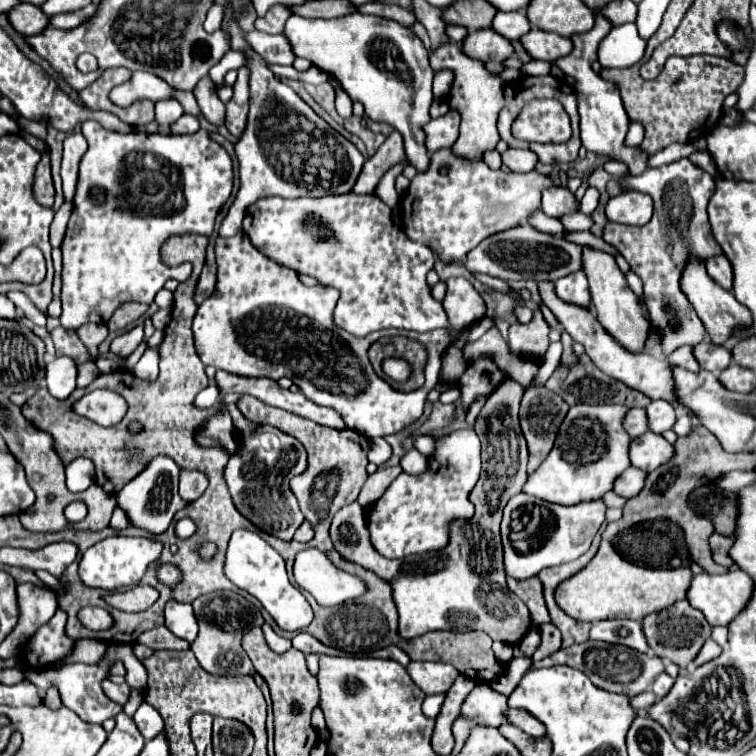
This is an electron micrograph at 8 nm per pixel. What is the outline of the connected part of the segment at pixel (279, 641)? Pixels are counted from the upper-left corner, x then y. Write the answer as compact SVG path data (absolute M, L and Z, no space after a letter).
M268 624L262 626L262 632L264 632L264 640L268 642L268 648L272 648L276 654L284 654L284 652L288 652L288 650L292 648L290 640L278 636L278 634L268 626Z

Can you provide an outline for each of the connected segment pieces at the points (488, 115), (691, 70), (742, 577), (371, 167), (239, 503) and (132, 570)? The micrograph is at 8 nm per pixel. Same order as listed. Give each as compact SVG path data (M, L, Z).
M460 44L440 46L436 52L430 54L430 64L432 64L434 72L438 72L442 68L450 68L456 74L447 100L452 108L460 110L462 124L460 124L458 142L452 146L452 152L460 154L460 158L484 158L484 152L494 150L500 140L500 134L496 130L496 116L498 116L500 108L504 106L504 98L502 98L504 82L496 74L488 72L484 68L484 62L462 54Z
M702 54L688 58L668 58L664 70L654 80L644 80L638 70L640 64L624 70L602 68L600 76L620 86L628 118L644 126L646 136L640 144L640 150L646 154L656 154L658 150L676 142L686 144L698 138L706 138L722 116L724 98L736 92L744 78L744 68L736 62Z
M730 570L726 574L698 574L692 578L686 600L692 608L700 610L710 626L728 626L728 622L746 606L752 594L752 580L742 570Z
M393 130L386 141L380 146L378 152L366 160L360 178L354 184L354 192L374 192L374 186L378 184L378 180L394 166L404 162L404 144L401 134L397 130Z
M228 404L228 412L240 440L238 450L230 456L224 472L232 502L236 510L240 510L240 514L244 514L244 518L248 518L258 530L288 542L292 540L296 528L304 522L304 516L294 494L288 488L288 482L292 476L306 470L306 450L296 438L280 432L278 428L258 426L246 420L236 404Z
M112 536L106 538L92 548L88 548L78 564L80 582L88 588L100 588L106 592L116 592L124 588L132 588L140 582L148 564L156 562L160 556L162 544L148 538L128 538L128 536Z

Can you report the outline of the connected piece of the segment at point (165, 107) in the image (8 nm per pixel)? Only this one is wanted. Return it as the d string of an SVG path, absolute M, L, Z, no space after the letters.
M162 100L156 104L156 122L160 134L170 134L170 126L184 114L182 106L176 100Z

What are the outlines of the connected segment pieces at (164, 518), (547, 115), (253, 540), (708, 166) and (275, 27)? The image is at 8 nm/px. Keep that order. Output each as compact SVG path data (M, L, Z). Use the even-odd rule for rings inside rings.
M158 456L148 464L142 474L138 474L116 494L118 506L126 512L130 526L142 528L152 536L160 536L170 528L174 514L186 504L178 494L178 472L180 468L168 456Z
M534 99L512 124L512 134L528 142L566 142L570 138L568 114L555 99Z
M236 530L232 534L226 552L224 574L240 590L246 590L254 598L258 598L282 630L302 630L312 622L312 608L308 600L302 596L302 592L290 584L282 556L270 544L266 544L256 532Z
M696 152L696 154L690 154L688 156L688 160L692 160L696 166L700 166L702 170L706 170L708 174L712 174L712 176L716 176L718 174L718 170L716 170L716 166L714 166L714 162L712 162L712 156L708 154L708 152Z
M282 4L280 6L272 6L264 16L256 18L254 26L256 26L256 30L266 32L266 34L282 34L284 22L286 22L288 16L290 16L290 12L288 12L286 6L282 6Z

